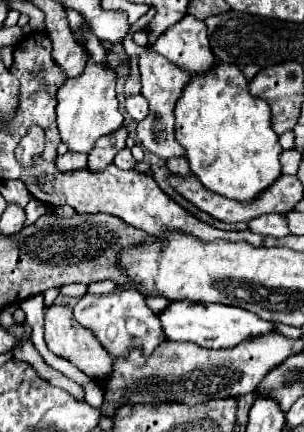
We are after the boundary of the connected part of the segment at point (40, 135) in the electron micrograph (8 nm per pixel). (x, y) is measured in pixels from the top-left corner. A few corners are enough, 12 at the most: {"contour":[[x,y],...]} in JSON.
{"contour":[[44,130],[30,132],[16,146],[16,158],[30,166],[44,150]]}

